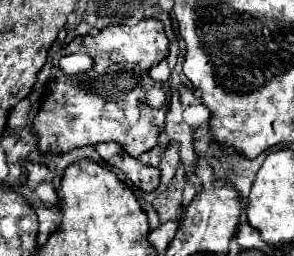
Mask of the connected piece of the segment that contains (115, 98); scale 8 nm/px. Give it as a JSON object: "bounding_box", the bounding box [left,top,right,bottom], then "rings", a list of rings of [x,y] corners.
{"bounding_box":[33,18,169,192],"rings":[[[151,18],[135,26],[109,26],[93,36],[79,36],[69,46],[73,46],[75,52],[89,54],[93,58],[93,68],[75,78],[49,78],[49,92],[33,118],[33,134],[39,140],[39,150],[59,156],[81,146],[99,144],[95,150],[107,164],[125,172],[139,190],[153,192],[159,186],[159,170],[135,158],[159,142],[159,134],[165,126],[167,104],[155,110],[145,100],[147,90],[151,90],[149,70],[169,52],[163,24]]]}

